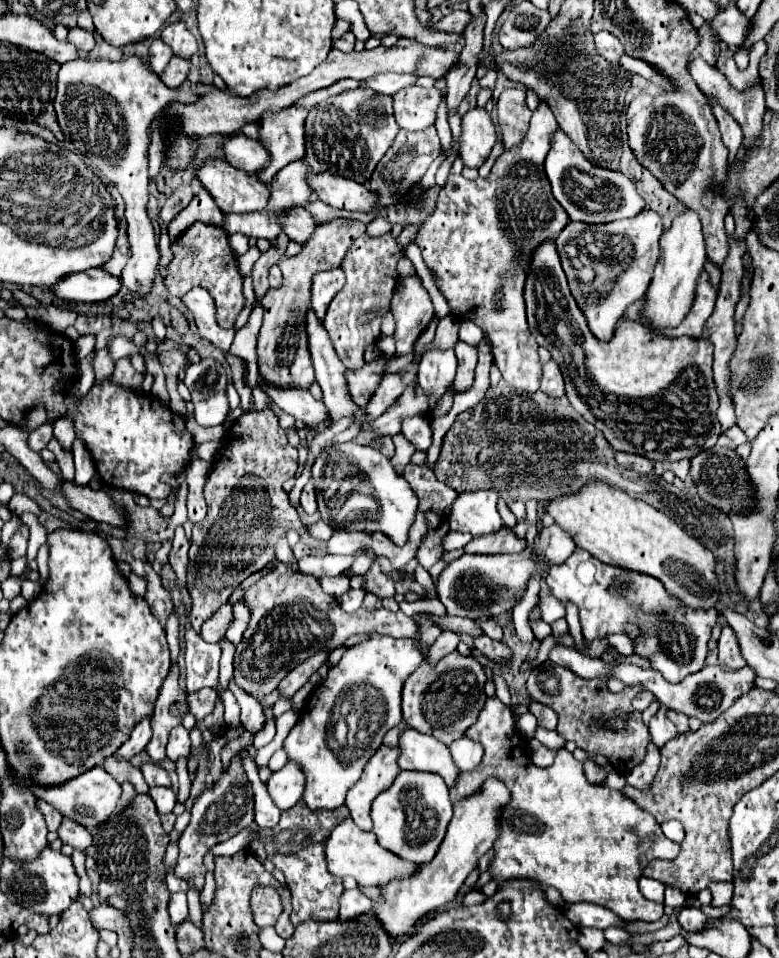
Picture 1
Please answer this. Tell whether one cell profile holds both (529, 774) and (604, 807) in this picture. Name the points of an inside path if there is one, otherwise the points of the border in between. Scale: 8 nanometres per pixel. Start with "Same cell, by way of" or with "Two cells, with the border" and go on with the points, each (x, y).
Same cell, by way of (545, 812)

